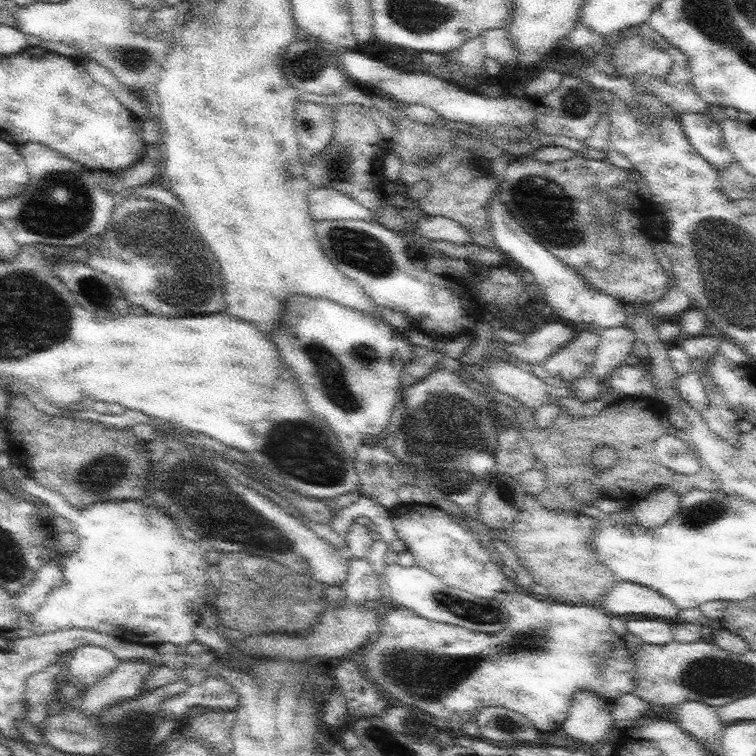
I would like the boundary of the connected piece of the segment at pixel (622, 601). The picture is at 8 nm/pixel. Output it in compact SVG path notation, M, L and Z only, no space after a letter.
M618 581L602 599L602 608L614 616L634 614L642 618L676 618L680 608L658 590L636 584Z

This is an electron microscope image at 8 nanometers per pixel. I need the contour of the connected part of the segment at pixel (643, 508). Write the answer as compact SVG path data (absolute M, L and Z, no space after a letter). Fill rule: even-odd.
M660 488L650 492L646 500L639 500L630 509L635 514L638 525L652 529L662 526L680 512L682 499L676 491Z

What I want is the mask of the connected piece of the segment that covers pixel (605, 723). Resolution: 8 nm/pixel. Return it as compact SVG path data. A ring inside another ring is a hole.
M580 690L574 700L563 729L576 742L604 742L610 739L610 727L614 727L614 718L608 710L608 704L600 694L592 690Z

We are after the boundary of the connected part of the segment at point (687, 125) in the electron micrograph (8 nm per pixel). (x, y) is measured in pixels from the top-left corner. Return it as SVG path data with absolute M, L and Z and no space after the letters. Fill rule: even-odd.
M709 112L680 114L680 123L690 143L716 170L726 170L735 160L724 142L722 123L716 122Z

